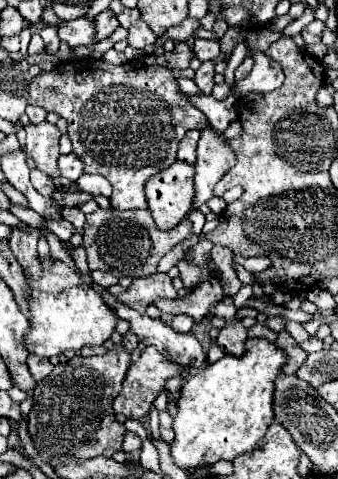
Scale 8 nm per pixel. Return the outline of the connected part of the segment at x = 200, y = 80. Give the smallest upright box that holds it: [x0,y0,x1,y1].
[193,60,215,94]

